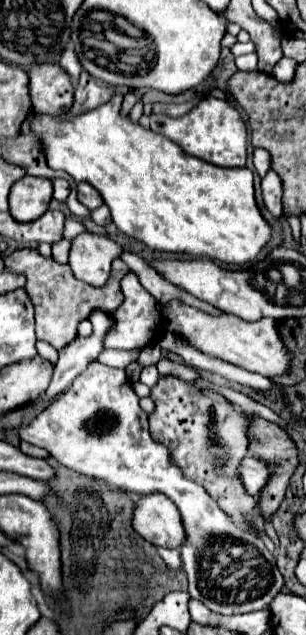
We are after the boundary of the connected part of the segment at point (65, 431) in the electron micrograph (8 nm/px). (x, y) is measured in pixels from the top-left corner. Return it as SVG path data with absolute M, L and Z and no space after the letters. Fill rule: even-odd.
M97 360L91 362L67 392L59 394L31 424L19 428L19 438L45 448L59 464L103 480L111 488L117 486L135 494L163 492L171 498L179 508L187 534L181 546L181 562L187 574L188 592L211 612L233 616L263 610L271 604L275 594L281 592L283 576L263 540L237 528L203 486L183 476L179 466L171 460L167 446L151 438L147 414L139 406L139 398L125 370L121 372ZM217 537L224 538L225 544L215 542L215 546L203 554ZM231 538L237 542L231 542Z

